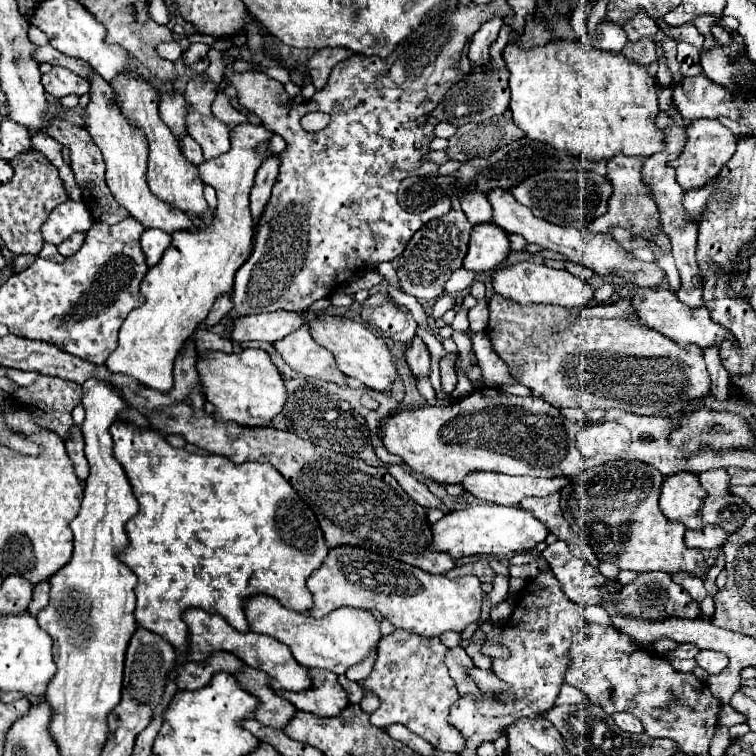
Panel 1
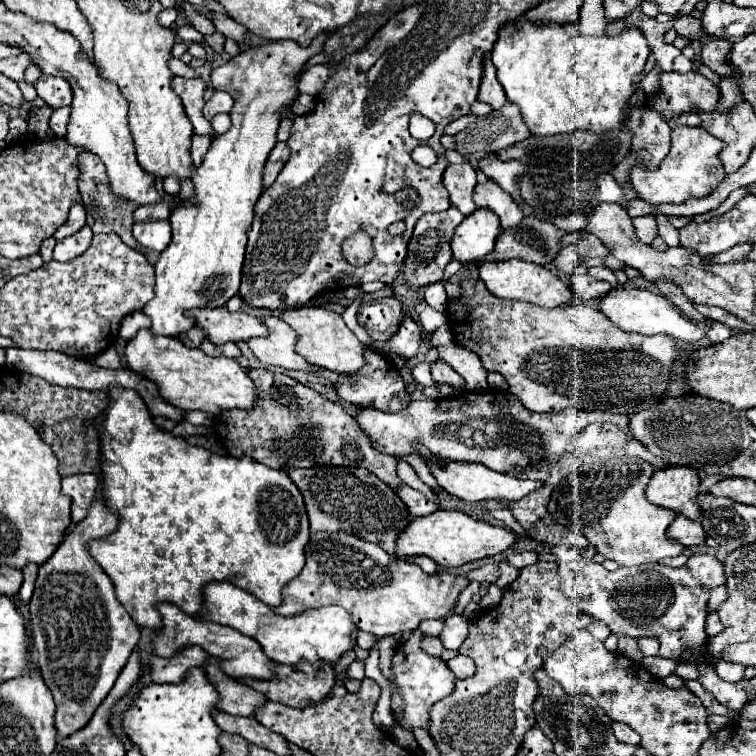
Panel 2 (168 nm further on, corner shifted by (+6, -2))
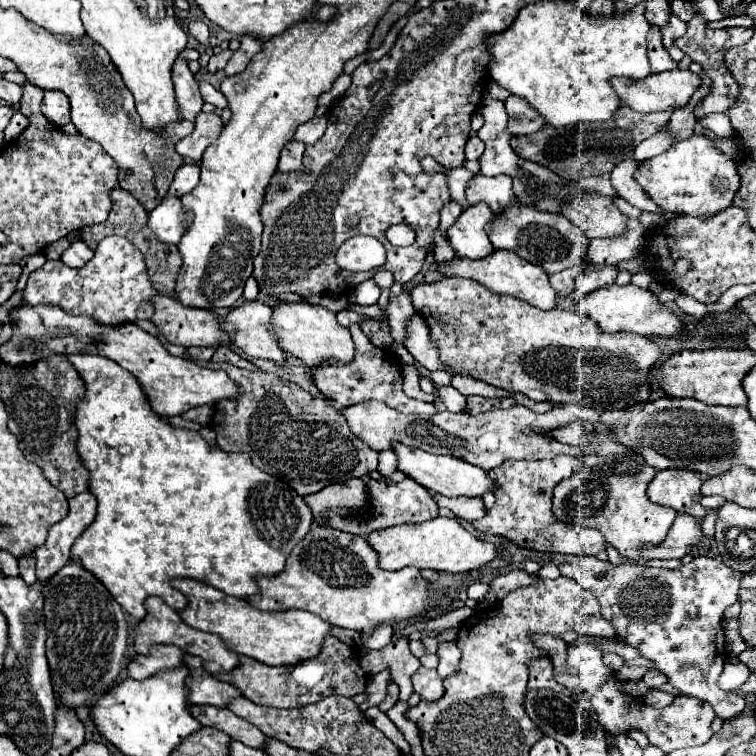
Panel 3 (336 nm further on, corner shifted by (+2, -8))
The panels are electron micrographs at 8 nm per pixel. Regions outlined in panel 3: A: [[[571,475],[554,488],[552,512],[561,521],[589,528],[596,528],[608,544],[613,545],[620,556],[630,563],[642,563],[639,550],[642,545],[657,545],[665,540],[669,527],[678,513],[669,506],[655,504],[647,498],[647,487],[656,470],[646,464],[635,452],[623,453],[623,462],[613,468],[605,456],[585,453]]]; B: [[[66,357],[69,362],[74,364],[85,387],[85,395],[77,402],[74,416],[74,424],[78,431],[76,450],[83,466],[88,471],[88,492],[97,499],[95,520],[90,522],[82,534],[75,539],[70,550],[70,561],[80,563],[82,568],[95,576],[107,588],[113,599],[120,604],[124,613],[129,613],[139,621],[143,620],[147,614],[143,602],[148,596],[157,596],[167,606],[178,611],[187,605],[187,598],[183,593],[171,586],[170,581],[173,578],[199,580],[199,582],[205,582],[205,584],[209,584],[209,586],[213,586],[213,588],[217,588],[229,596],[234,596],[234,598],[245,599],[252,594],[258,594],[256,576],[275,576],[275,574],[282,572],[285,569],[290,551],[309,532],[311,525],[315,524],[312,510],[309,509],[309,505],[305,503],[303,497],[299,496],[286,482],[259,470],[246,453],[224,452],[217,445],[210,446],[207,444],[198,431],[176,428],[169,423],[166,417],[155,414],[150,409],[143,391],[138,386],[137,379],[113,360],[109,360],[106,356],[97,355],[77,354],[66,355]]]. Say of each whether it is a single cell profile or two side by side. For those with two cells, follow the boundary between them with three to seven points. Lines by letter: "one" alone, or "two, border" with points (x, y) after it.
A: one
B: one

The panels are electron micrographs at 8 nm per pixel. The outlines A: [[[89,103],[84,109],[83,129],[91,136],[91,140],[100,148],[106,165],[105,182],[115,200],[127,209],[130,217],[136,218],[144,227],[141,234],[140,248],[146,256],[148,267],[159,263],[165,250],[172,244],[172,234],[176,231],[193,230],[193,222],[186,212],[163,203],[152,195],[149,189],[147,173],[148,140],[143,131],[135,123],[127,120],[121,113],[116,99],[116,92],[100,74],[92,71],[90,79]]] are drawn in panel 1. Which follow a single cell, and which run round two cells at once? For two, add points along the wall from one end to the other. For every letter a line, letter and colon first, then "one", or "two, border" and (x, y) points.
A: two, border (144, 229), (146, 227), (156, 227), (171, 235)

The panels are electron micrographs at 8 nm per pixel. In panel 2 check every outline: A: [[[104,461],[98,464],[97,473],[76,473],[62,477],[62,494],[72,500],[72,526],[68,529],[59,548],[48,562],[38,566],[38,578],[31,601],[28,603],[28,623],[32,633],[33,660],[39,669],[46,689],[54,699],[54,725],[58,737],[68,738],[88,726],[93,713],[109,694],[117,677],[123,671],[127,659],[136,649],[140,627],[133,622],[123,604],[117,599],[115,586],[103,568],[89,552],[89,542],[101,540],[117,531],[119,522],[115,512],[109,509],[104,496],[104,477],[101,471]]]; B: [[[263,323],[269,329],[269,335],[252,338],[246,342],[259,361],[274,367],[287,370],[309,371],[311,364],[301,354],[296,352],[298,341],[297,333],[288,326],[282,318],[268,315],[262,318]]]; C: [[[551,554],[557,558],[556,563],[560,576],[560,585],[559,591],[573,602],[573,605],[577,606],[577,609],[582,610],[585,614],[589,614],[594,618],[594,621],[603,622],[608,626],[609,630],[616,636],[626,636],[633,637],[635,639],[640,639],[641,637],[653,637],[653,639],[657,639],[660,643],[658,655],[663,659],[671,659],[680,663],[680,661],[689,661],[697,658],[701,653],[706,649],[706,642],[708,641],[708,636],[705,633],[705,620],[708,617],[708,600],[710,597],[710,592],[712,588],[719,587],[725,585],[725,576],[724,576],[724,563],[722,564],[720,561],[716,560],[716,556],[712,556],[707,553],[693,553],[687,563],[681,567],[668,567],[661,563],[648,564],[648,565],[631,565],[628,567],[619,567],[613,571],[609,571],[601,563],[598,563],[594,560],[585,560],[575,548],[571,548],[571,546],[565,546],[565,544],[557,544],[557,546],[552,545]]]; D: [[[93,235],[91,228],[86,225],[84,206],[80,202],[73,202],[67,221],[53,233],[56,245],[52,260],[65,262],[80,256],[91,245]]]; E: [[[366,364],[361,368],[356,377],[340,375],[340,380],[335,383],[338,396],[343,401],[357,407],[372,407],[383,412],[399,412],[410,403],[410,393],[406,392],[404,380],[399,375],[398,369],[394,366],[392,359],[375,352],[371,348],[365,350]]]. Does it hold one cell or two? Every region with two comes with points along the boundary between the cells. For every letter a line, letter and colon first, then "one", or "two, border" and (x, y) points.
A: two, border (96, 473), (98, 484), (87, 511), (81, 519), (72, 523)
B: one
C: one
D: two, border (86, 225), (71, 233), (56, 241)
E: one

